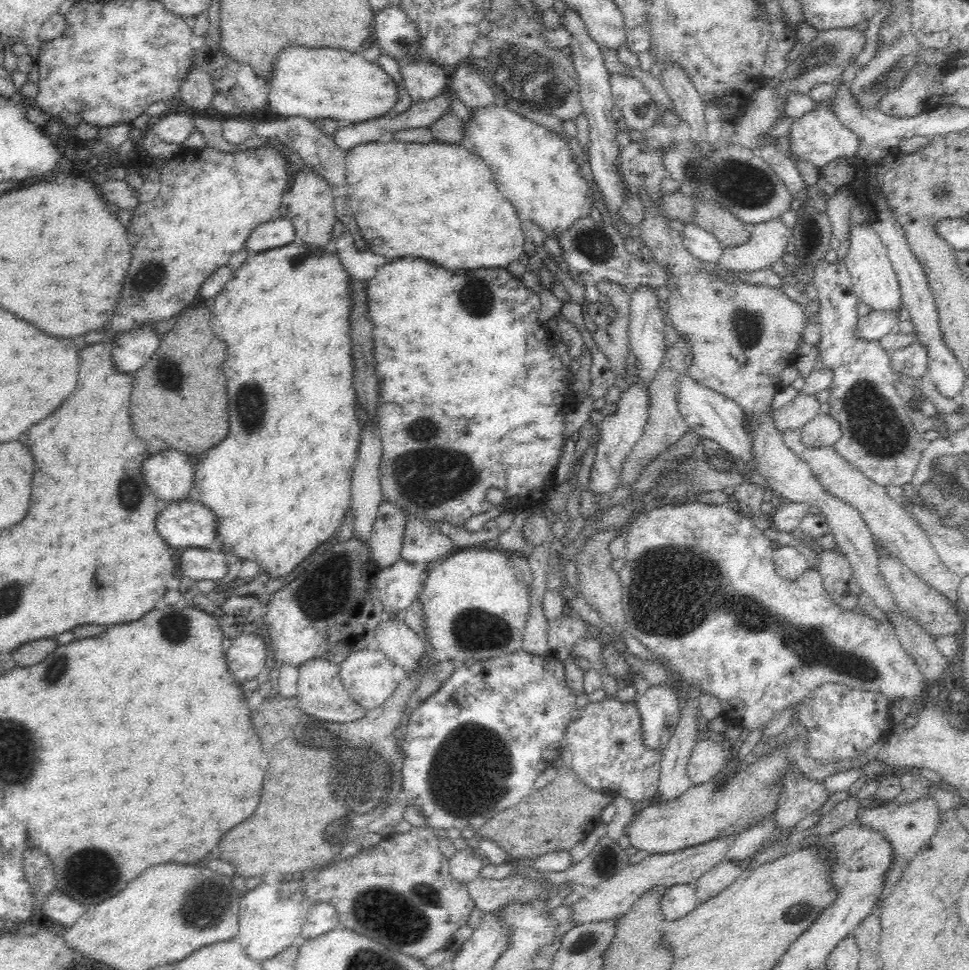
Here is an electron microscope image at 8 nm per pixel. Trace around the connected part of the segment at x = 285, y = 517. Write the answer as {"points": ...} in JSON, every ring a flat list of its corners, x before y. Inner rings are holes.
{"points":[[295,238,290,244,285,244,284,246,279,246,278,248,271,248,270,250,263,250,257,253,250,252,247,256,246,262,242,266,233,272,234,276,230,279,230,282,222,288,220,294,214,297,211,301,214,302,212,306,212,314,210,314,210,324,216,332,216,336,220,340,224,340,228,344,228,356,226,356,226,378,228,378,228,408,230,408,230,432,228,436,218,442,218,446,210,448,204,452,204,456,198,460,198,464,194,465,194,476,193,476,193,486,198,491,198,501,200,501,206,508,209,508,217,518,217,539,221,542,221,546,226,550,229,550,234,556,241,558,242,560,252,560,256,562,260,568,264,568,264,574,270,576,272,580,276,578,284,578,286,574,290,574,296,564,300,564,308,554,312,554,322,542,326,542,332,534,335,534,336,528,342,524,346,512,350,508,350,480,352,480,352,466,354,466,354,460,356,460,356,450,358,450,358,440,360,440,360,422,356,420,356,408,354,408,354,388,352,388,352,372,354,372,354,366,352,366,352,356,350,356,350,328,348,328,348,318,350,318,351,311,351,296,350,285,349,285,349,275,346,273,345,267,342,267,340,259,336,255,330,255,326,251,320,251,314,248,306,246,299,238]]}

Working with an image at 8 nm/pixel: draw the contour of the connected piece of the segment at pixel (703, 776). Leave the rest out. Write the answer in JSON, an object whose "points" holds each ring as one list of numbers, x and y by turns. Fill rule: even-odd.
{"points":[[708,730,708,739,700,740,692,750,687,778,693,785,700,785,711,780,724,768,731,754,727,746]]}

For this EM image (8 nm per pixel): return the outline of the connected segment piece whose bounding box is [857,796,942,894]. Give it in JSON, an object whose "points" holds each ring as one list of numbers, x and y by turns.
{"points":[[922,796,916,801,905,804,892,802,875,808,859,808,857,819,861,820,861,824,869,826,872,830,884,833,884,837,890,841,890,846,892,847,892,855,894,855,894,860,892,861,894,861,894,864,886,872,884,894,892,892,894,884,902,876,902,868,922,847,929,844,929,838,934,836,938,826,940,826,940,814,942,812,938,810,936,801,932,796]]}

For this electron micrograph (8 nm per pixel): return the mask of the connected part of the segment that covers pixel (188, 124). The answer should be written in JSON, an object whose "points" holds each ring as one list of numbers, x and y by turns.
{"points":[[168,114,153,120,148,128,157,134,163,142,168,144,181,144,194,132,195,126,192,118,186,114]]}

